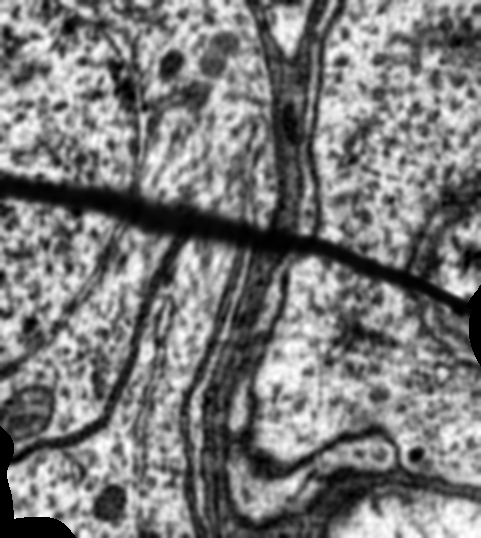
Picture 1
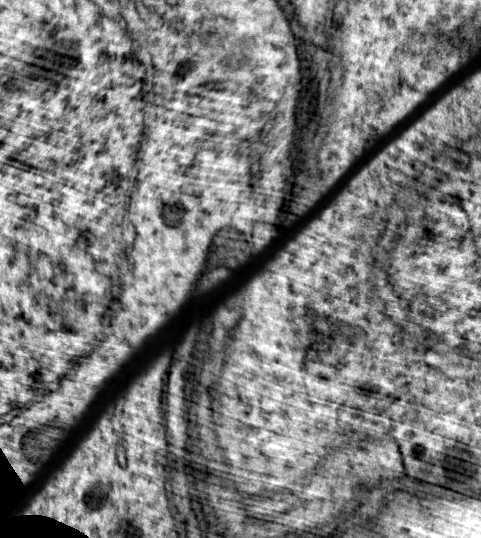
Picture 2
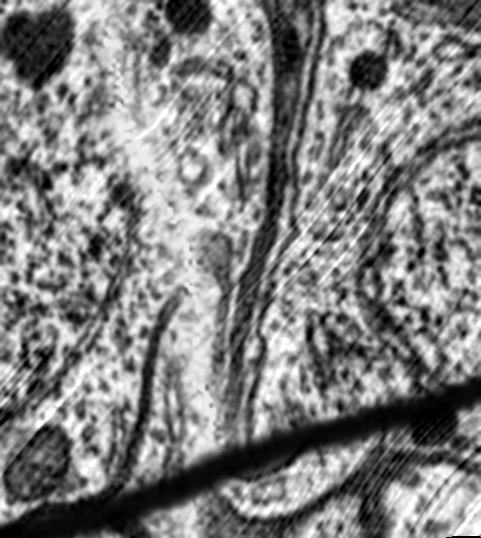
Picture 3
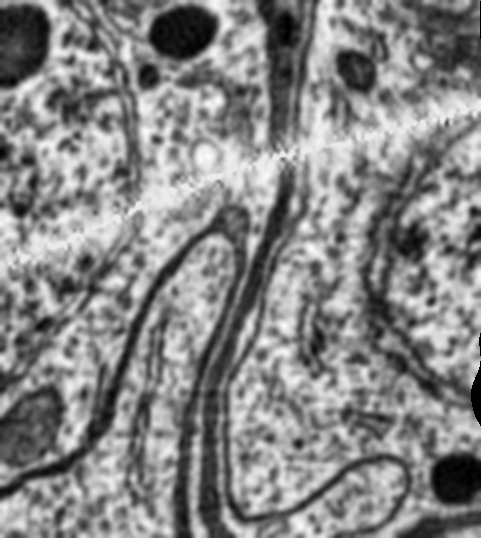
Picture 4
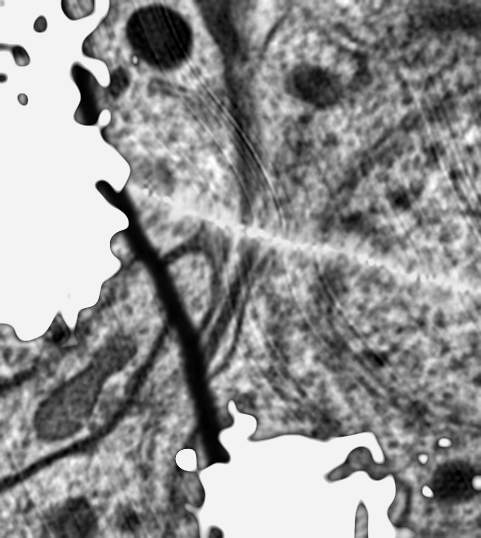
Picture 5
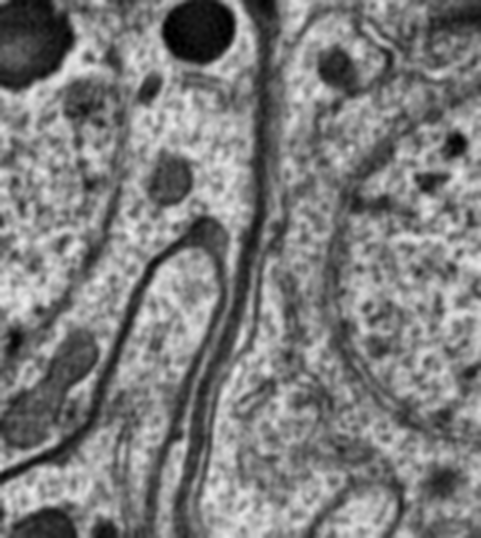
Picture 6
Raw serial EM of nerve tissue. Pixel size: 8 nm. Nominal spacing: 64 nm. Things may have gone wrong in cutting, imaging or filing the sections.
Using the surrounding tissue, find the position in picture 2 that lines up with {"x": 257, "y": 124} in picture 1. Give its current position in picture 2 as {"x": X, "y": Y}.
{"x": 279, "y": 112}

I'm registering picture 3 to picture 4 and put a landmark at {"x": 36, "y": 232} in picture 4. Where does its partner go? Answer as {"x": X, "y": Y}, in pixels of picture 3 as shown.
{"x": 53, "y": 250}

